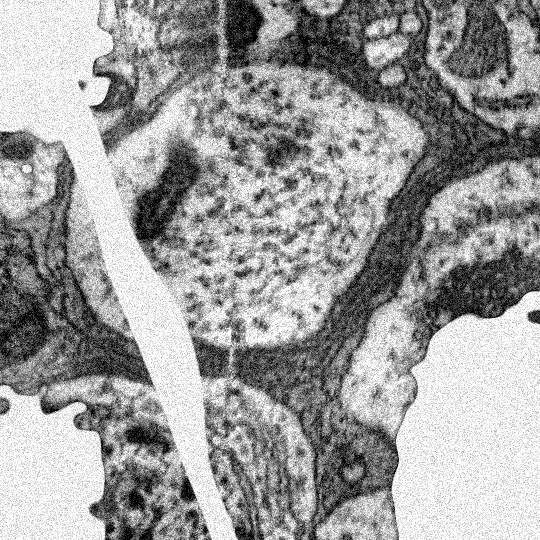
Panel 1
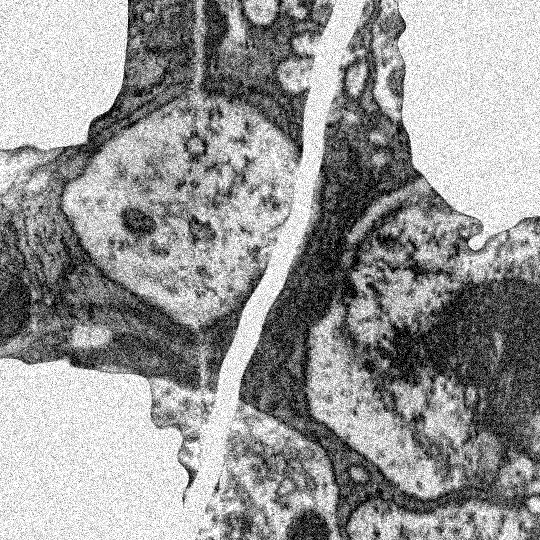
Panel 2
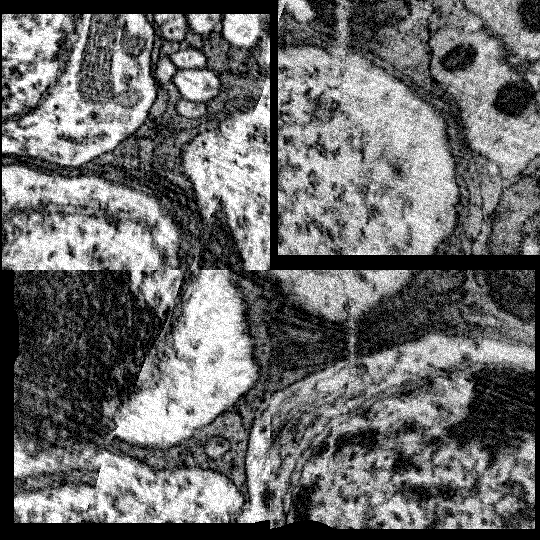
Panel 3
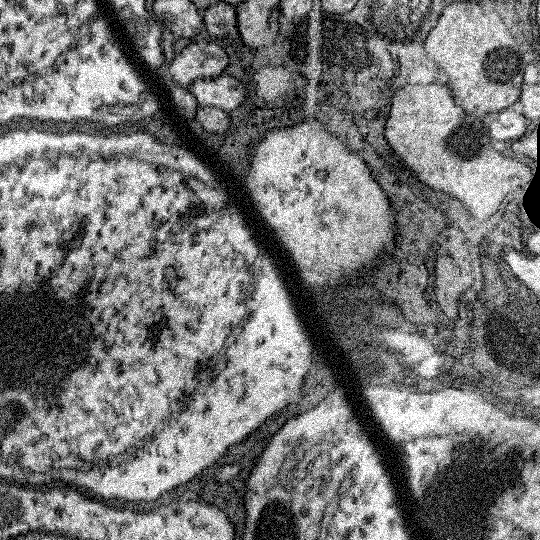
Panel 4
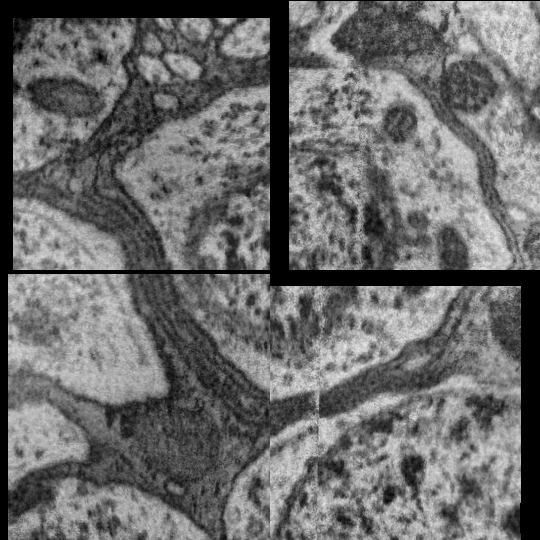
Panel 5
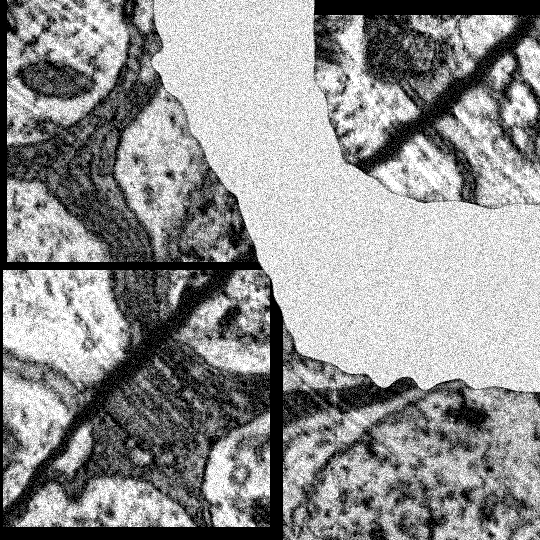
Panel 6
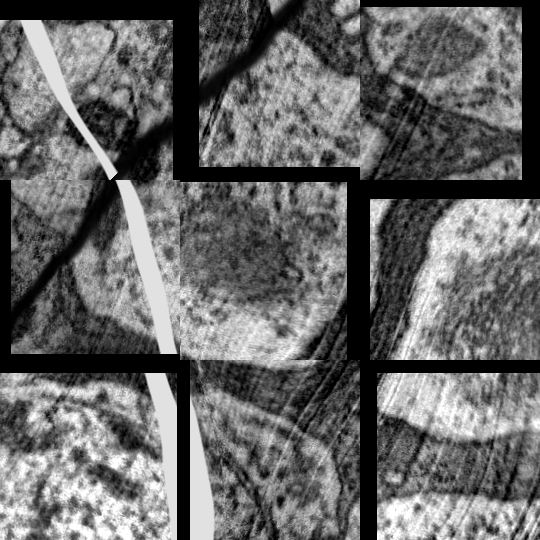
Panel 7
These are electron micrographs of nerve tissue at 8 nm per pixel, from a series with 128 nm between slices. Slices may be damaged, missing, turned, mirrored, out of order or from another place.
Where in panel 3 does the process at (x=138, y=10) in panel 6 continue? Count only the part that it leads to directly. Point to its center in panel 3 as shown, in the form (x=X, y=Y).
(x=195, y=85)

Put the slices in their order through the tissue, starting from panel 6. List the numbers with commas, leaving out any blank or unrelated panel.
6, 5, 7, 1, 3, 2, 4

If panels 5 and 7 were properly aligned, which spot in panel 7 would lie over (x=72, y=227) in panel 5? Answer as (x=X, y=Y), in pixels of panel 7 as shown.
(x=507, y=208)

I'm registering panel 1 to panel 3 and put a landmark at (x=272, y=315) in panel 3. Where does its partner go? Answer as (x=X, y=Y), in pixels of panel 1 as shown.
(x=303, y=323)

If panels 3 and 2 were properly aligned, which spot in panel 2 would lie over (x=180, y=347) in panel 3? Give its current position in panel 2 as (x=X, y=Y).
(x=384, y=380)

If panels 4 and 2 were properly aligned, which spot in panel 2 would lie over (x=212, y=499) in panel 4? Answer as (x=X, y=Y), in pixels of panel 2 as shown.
(x=359, y=499)

